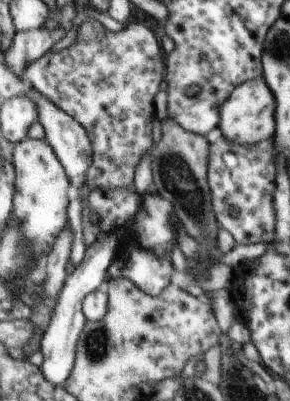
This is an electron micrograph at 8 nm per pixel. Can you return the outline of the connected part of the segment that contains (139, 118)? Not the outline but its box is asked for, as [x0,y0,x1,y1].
[25,18,167,191]

